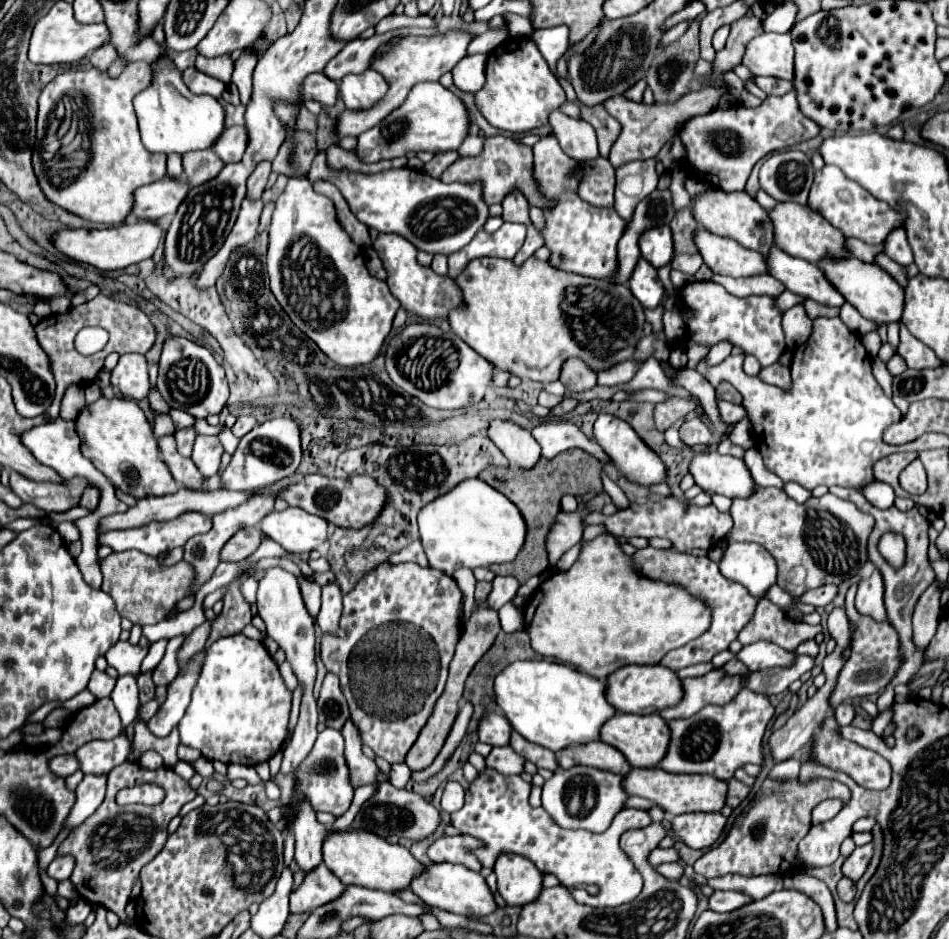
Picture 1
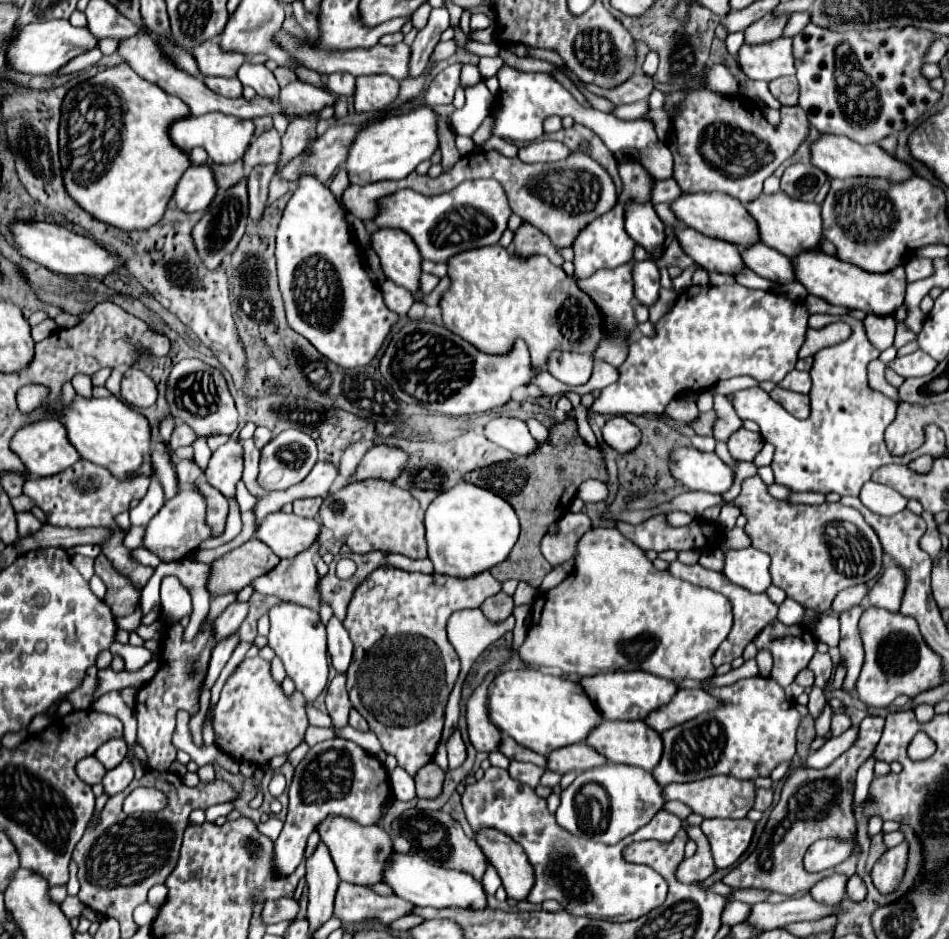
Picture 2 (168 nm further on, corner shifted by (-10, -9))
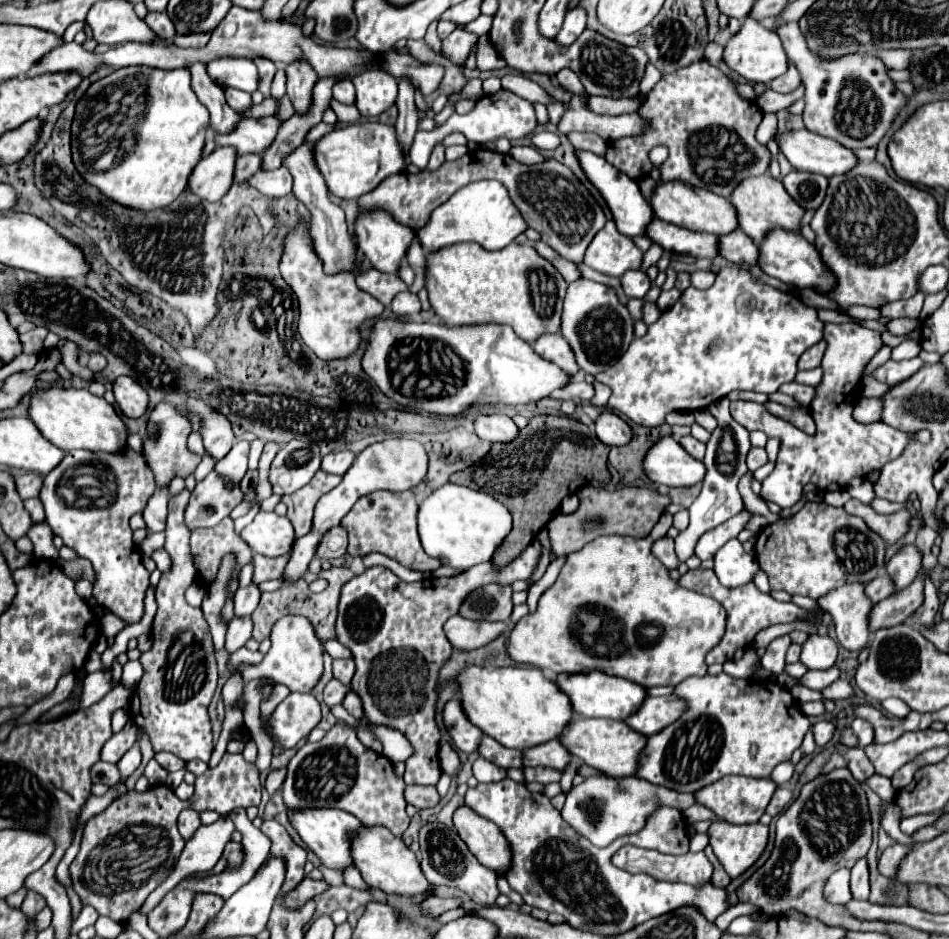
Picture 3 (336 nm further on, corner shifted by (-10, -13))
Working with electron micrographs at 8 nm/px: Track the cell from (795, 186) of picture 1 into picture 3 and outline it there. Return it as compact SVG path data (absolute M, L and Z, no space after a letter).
M791 171L783 177L783 185L803 209L817 209L827 191L827 179L823 175L805 171Z

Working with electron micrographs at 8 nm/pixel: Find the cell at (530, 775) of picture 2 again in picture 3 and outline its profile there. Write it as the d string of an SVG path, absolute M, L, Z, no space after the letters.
M527 767L525 769L525 781L527 783L539 781L539 783L547 785L547 783L553 783L559 779L561 779L561 771L557 771L557 769L545 769L545 767Z

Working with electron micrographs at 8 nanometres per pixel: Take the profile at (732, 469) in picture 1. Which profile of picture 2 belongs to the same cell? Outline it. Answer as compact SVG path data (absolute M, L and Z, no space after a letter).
M681 447L671 453L671 473L687 489L707 493L727 493L733 485L733 469L715 453Z

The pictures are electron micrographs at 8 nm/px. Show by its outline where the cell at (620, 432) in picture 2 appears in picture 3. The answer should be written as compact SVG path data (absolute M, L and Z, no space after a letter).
M603 411L597 417L597 421L595 421L595 433L609 447L627 445L631 441L631 429L629 429L629 425L617 413L611 413L611 411Z

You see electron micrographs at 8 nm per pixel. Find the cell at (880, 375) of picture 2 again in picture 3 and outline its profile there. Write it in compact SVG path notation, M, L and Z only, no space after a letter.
M883 345L883 347L875 353L875 357L869 361L869 365L867 365L867 375L871 375L873 369L877 369L877 367L883 365L885 361L889 361L889 357L891 357L891 347L889 347L889 345Z

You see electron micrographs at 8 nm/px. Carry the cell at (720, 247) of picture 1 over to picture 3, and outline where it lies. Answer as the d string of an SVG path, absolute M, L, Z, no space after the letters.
M653 219L645 231L645 237L669 253L685 255L685 257L709 257L715 259L719 255L717 237L709 233L695 233L683 227L665 223L661 219Z

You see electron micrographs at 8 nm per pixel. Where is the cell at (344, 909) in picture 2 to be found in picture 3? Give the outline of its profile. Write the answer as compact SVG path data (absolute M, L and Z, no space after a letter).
M431 897L423 903L423 911L425 913L431 913L431 915L441 915L449 909L455 909L455 907L461 907L463 901L459 897L447 897L447 899L441 899L441 897Z

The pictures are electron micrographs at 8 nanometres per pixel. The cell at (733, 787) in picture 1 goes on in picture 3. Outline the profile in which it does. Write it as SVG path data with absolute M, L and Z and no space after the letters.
M779 787L779 789L775 791L775 795L773 795L769 807L767 807L767 813L769 813L771 817L779 815L779 813L791 803L791 797L793 797L793 791L791 791L791 789L783 789L783 787Z

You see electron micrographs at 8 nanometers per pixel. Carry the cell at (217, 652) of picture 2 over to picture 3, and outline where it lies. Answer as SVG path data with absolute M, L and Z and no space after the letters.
M235 617L227 629L227 641L225 641L227 653L233 653L235 649L243 647L251 637L251 629L253 629L251 617Z

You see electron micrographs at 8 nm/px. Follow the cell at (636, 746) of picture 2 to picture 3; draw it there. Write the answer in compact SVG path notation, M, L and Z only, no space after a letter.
M573 717L571 725L565 727L565 733L557 739L569 753L577 759L581 759L585 765L591 765L605 775L611 777L631 777L637 769L637 759L641 749L645 747L645 737L641 737L637 731L629 729L623 721L609 721L609 719L585 719L585 717Z

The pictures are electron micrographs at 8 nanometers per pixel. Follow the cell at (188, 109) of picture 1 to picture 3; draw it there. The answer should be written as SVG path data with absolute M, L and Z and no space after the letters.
M279 115L263 117L263 119L243 119L237 129L229 135L215 135L217 145L233 145L239 155L245 153L263 153L277 137L277 129L281 127Z

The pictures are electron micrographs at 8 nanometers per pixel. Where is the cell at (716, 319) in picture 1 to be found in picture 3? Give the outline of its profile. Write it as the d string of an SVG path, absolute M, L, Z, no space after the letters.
M723 267L719 273L717 273L717 281L713 287L705 289L705 291L699 291L695 287L689 287L681 293L681 297L677 299L677 303L663 311L661 317L649 325L647 329L647 335L641 337L641 339L633 339L629 349L625 351L625 355L621 357L621 361L617 361L613 367L609 367L607 371L595 375L595 379L599 379L601 383L609 385L613 395L607 403L607 407L615 413L621 413L625 417L629 417L631 421L639 423L639 425L645 425L645 427L659 427L663 421L665 421L665 415L671 413L671 411L695 411L695 409L703 409L703 407L709 407L713 401L719 401L721 397L725 397L727 393L731 391L759 391L759 393L775 393L783 383L791 383L797 375L797 361L799 357L809 349L813 347L815 343L819 343L823 339L823 321L819 321L817 317L817 311L813 307L807 307L799 297L795 299L793 293L783 293L779 289L773 289L769 285L765 285L763 281L755 279L751 275L751 271L747 267Z

